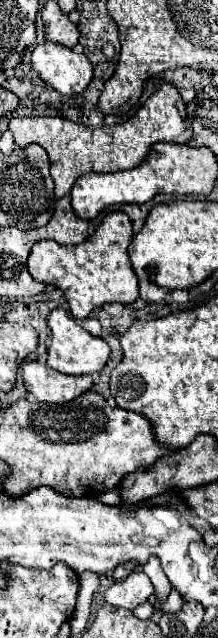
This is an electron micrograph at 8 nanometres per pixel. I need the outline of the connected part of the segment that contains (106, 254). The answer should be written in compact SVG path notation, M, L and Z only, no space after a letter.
M113 211L103 217L95 233L81 245L59 245L55 241L39 241L29 255L29 273L35 281L51 283L67 297L69 311L75 319L85 319L95 307L107 303L133 303L139 297L137 275L131 269L127 247L133 239L133 227L125 213Z

